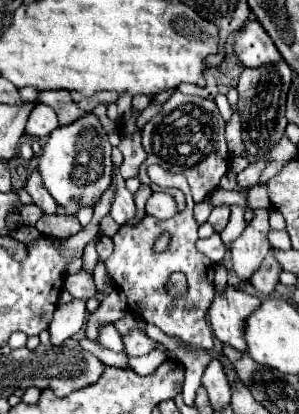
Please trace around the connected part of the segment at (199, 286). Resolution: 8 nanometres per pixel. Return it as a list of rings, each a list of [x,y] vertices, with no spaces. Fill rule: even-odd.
[[[154,165],[154,167],[150,167],[150,169],[148,169],[148,177],[150,177],[150,179],[152,179],[152,175],[156,175],[156,177],[154,177],[154,181],[156,181],[156,185],[168,185],[168,187],[176,187],[176,189],[180,189],[180,191],[182,191],[182,193],[184,193],[184,197],[186,197],[186,209],[184,209],[184,211],[180,211],[180,213],[178,213],[178,215],[174,215],[174,217],[172,217],[172,219],[166,219],[166,221],[162,221],[162,219],[156,219],[156,217],[144,217],[144,219],[142,219],[142,221],[140,221],[140,223],[138,223],[138,225],[134,225],[134,227],[126,227],[126,225],[122,225],[122,227],[120,227],[120,231],[118,231],[118,233],[116,233],[116,235],[114,235],[114,253],[112,253],[112,255],[110,255],[110,257],[108,257],[108,259],[106,259],[106,267],[108,267],[108,271],[110,271],[110,277],[112,277],[112,279],[114,279],[114,283],[116,283],[116,285],[118,285],[118,287],[120,287],[120,289],[122,289],[122,291],[124,291],[124,293],[126,293],[126,297],[128,297],[128,307],[130,307],[130,309],[132,309],[132,311],[134,311],[134,313],[138,313],[138,315],[140,315],[140,317],[142,317],[142,319],[144,319],[144,321],[146,321],[146,323],[150,323],[150,325],[156,325],[156,327],[158,327],[158,329],[160,329],[160,331],[164,331],[164,333],[166,333],[166,335],[170,335],[170,337],[178,337],[178,339],[182,339],[182,341],[186,341],[186,343],[190,343],[190,345],[198,345],[198,348],[196,348],[196,349],[197,349],[197,351],[192,351],[192,350],[191,350],[191,348],[192,348],[192,347],[190,347],[190,348],[189,348],[189,350],[190,350],[190,351],[191,351],[191,352],[193,352],[193,353],[194,353],[194,354],[195,354],[195,355],[190,355],[190,354],[189,354],[189,353],[187,353],[187,352],[186,352],[186,351],[185,351],[185,349],[184,349],[184,348],[183,348],[183,346],[182,346],[182,347],[180,347],[180,348],[178,348],[178,361],[179,361],[179,362],[181,362],[181,363],[182,363],[182,364],[183,364],[183,365],[184,365],[184,362],[198,362],[198,363],[202,363],[202,364],[203,364],[203,363],[204,363],[204,364],[205,364],[205,363],[210,363],[210,361],[211,361],[211,360],[212,360],[212,355],[211,355],[211,354],[210,354],[210,351],[211,351],[211,350],[209,350],[209,351],[207,351],[207,350],[204,350],[204,349],[212,349],[212,333],[210,333],[210,325],[208,325],[208,321],[206,321],[206,309],[208,309],[208,307],[210,307],[210,297],[214,297],[214,271],[212,271],[212,265],[214,265],[214,263],[212,263],[212,261],[210,261],[210,259],[208,259],[208,257],[206,257],[206,255],[202,255],[202,253],[200,253],[200,251],[198,251],[198,249],[196,249],[196,241],[198,241],[198,223],[196,223],[196,221],[194,221],[194,217],[192,217],[192,207],[194,207],[194,201],[192,201],[192,195],[190,195],[190,189],[188,189],[188,185],[186,185],[186,179],[182,179],[182,175],[174,175],[174,173],[170,173],[170,171],[166,171],[166,169],[162,169],[162,167],[158,167],[158,165]],[[162,233],[166,233],[166,235],[168,235],[168,237],[170,237],[170,243],[168,243],[168,249],[166,249],[166,251],[162,251],[162,253],[156,253],[156,251],[154,251],[154,243],[156,243],[156,239],[158,239],[158,237],[160,237],[160,235],[162,235]],[[174,271],[182,271],[182,273],[186,273],[186,277],[188,277],[188,295],[186,295],[186,297],[180,297],[180,299],[174,299],[174,297],[168,297],[168,295],[166,295],[166,293],[164,293],[164,285],[166,285],[166,281],[168,281],[168,275],[170,275],[170,273],[174,273]]]

